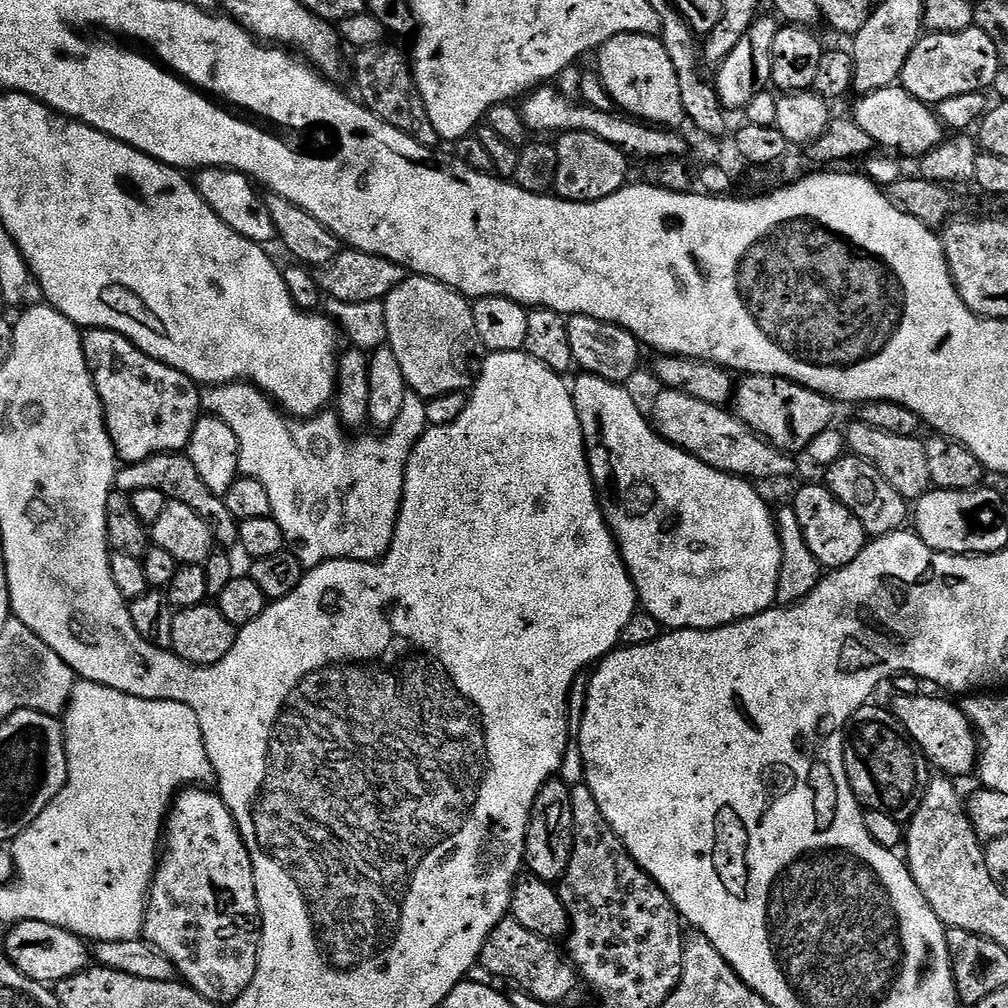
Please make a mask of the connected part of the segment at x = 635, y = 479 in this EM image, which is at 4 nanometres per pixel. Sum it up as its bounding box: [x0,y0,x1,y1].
[571,372,782,629]

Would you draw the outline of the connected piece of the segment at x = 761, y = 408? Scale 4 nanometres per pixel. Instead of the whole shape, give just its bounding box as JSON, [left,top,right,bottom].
[734,375,837,453]

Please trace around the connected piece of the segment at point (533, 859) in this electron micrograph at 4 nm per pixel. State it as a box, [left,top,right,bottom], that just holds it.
[524,778,576,885]

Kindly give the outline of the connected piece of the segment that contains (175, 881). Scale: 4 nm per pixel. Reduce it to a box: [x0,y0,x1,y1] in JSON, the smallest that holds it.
[92,786,260,1006]

